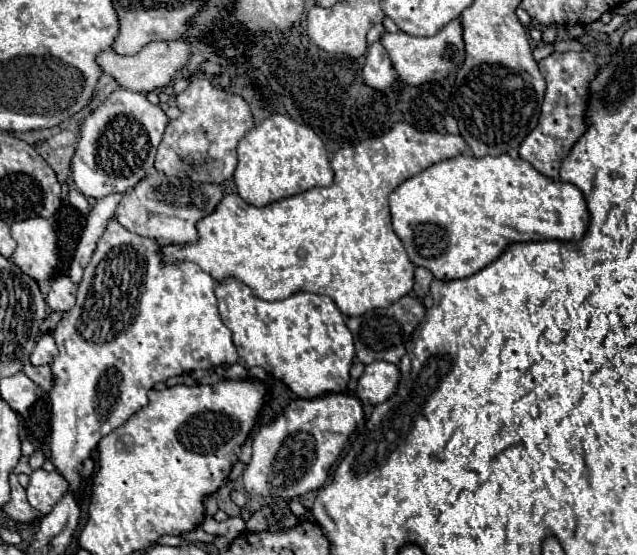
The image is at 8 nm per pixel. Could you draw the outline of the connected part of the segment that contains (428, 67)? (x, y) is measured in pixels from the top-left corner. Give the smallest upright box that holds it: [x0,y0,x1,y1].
[380,20,464,86]

